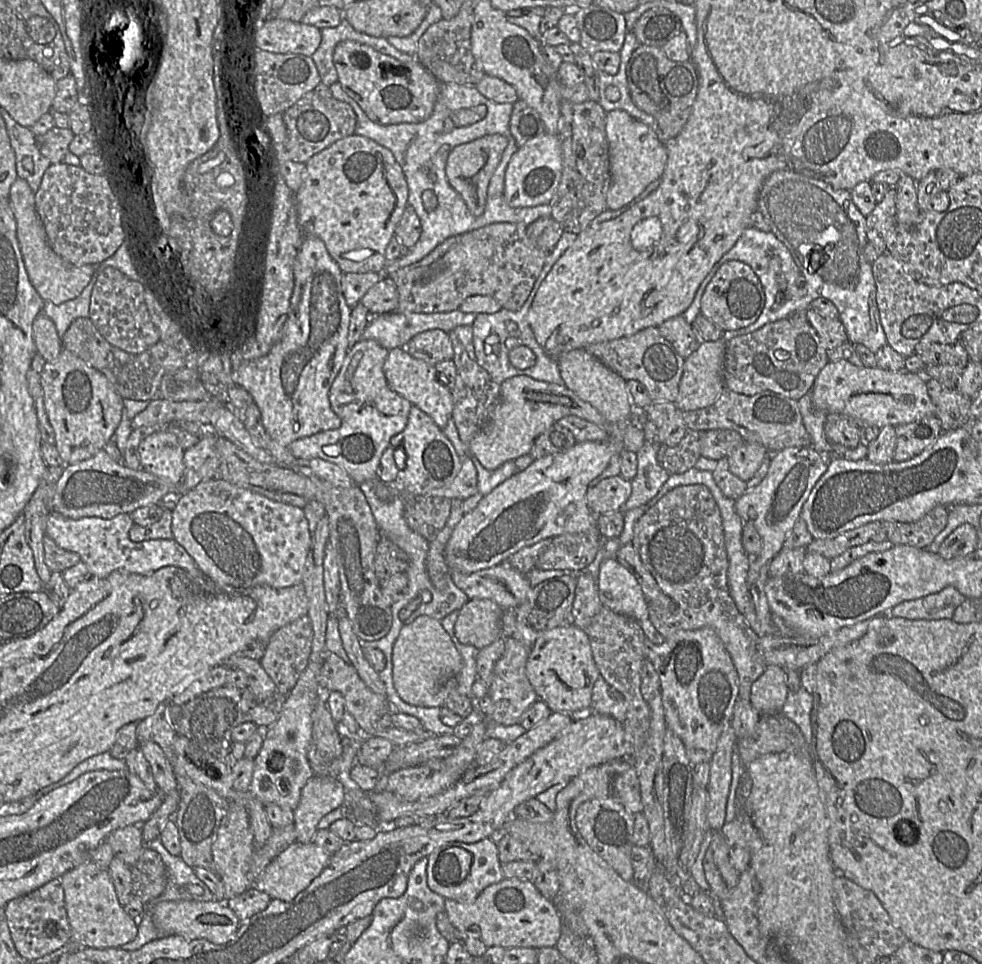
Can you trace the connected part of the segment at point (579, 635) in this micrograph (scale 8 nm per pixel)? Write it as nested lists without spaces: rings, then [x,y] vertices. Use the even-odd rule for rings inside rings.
[[[573,625],[543,632],[531,647],[526,675],[538,699],[552,712],[569,715],[586,712],[591,705],[593,686],[600,677],[587,633]]]

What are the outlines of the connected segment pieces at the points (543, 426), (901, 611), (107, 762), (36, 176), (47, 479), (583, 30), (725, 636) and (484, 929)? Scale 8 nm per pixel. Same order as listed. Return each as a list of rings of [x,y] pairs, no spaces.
[[[514,376],[500,383],[499,398],[484,425],[472,438],[468,453],[488,470],[496,470],[506,461],[530,453],[535,439],[565,416],[577,416],[611,433],[602,414],[575,393],[553,383],[538,381],[528,376]]]
[[[953,586],[916,600],[902,602],[891,608],[886,616],[909,620],[952,619],[955,609],[966,599]]]
[[[109,751],[94,755],[76,765],[64,778],[39,790],[39,796],[46,794],[58,787],[66,785],[84,773],[95,770],[117,771],[126,768],[125,761],[114,758]]]
[[[2,109],[1,114],[4,117],[10,144],[15,153],[17,176],[24,179],[36,193],[51,162],[41,154],[36,143],[36,135],[30,128],[18,124]]]
[[[49,466],[34,492],[22,515],[25,523],[25,537],[31,547],[37,573],[44,584],[50,580],[51,571],[44,561],[43,539],[46,536],[46,526],[53,507],[52,501],[55,484],[66,466]]]
[[[591,4],[588,7],[580,8],[579,10],[565,10],[565,12],[566,11],[572,11],[572,13],[574,14],[577,27],[580,33],[579,44],[589,54],[594,54],[598,51],[620,52],[624,44],[626,33],[628,32],[624,14],[594,4]]]
[[[695,484],[678,486],[667,492],[655,504],[648,507],[635,523],[631,544],[660,589],[678,605],[675,612],[649,605],[648,620],[664,639],[679,630],[713,629],[729,653],[737,671],[739,698],[749,701],[752,684],[763,674],[766,664],[759,651],[758,635],[737,610],[729,593],[727,577],[729,561],[725,549],[722,519],[718,506],[708,488]]]
[[[503,879],[486,887],[472,903],[445,899],[445,910],[452,925],[463,936],[471,935],[469,927],[477,926],[480,939],[489,948],[556,946],[563,930],[563,919],[551,900],[546,899],[533,881]]]

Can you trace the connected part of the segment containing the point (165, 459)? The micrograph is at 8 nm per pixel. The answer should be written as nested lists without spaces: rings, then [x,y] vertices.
[[[170,432],[151,434],[138,446],[142,470],[172,483],[181,483],[185,475],[184,451]]]

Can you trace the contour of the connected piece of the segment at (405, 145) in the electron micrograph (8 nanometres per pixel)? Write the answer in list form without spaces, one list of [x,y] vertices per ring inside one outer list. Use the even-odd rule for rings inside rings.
[[[338,82],[329,86],[332,96],[337,100],[349,104],[356,115],[355,135],[363,136],[390,150],[400,165],[408,185],[408,205],[413,207],[421,223],[421,235],[416,244],[408,249],[408,253],[393,262],[388,262],[382,277],[397,270],[414,264],[446,239],[463,234],[473,229],[481,228],[493,223],[515,223],[528,226],[541,217],[551,216],[548,204],[533,207],[512,208],[504,199],[505,172],[509,161],[518,147],[509,130],[509,121],[513,110],[511,103],[495,103],[477,91],[475,86],[458,85],[455,83],[440,83],[437,101],[432,114],[420,123],[401,123],[394,125],[379,125],[371,121],[362,109],[341,88]],[[485,105],[486,115],[480,121],[456,127],[452,116],[457,117],[462,110]],[[499,134],[504,136],[508,143],[501,156],[499,165],[495,169],[488,186],[487,201],[483,214],[475,217],[468,209],[465,201],[449,184],[445,166],[449,153],[458,145],[471,142],[486,135]],[[425,191],[434,193],[437,206],[433,210],[426,210],[422,196]]]

